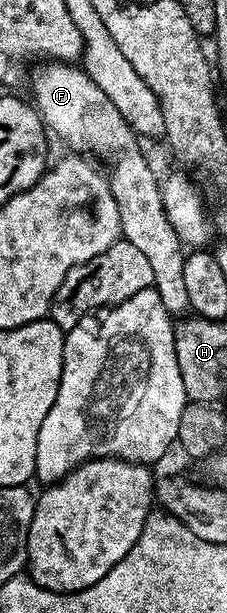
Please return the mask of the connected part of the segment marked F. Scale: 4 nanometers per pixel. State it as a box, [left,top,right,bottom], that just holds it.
[32,62,190,318]

